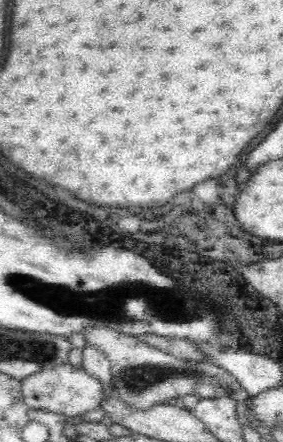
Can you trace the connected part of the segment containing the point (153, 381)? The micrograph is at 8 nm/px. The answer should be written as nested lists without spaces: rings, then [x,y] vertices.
[[[91,331],[84,337],[87,344],[109,360],[114,397],[127,412],[148,412],[156,405],[180,403],[182,397],[187,395],[195,395],[199,399],[217,399],[228,395],[237,405],[245,405],[249,397],[237,376],[223,365],[175,358],[139,338],[121,332]]]

